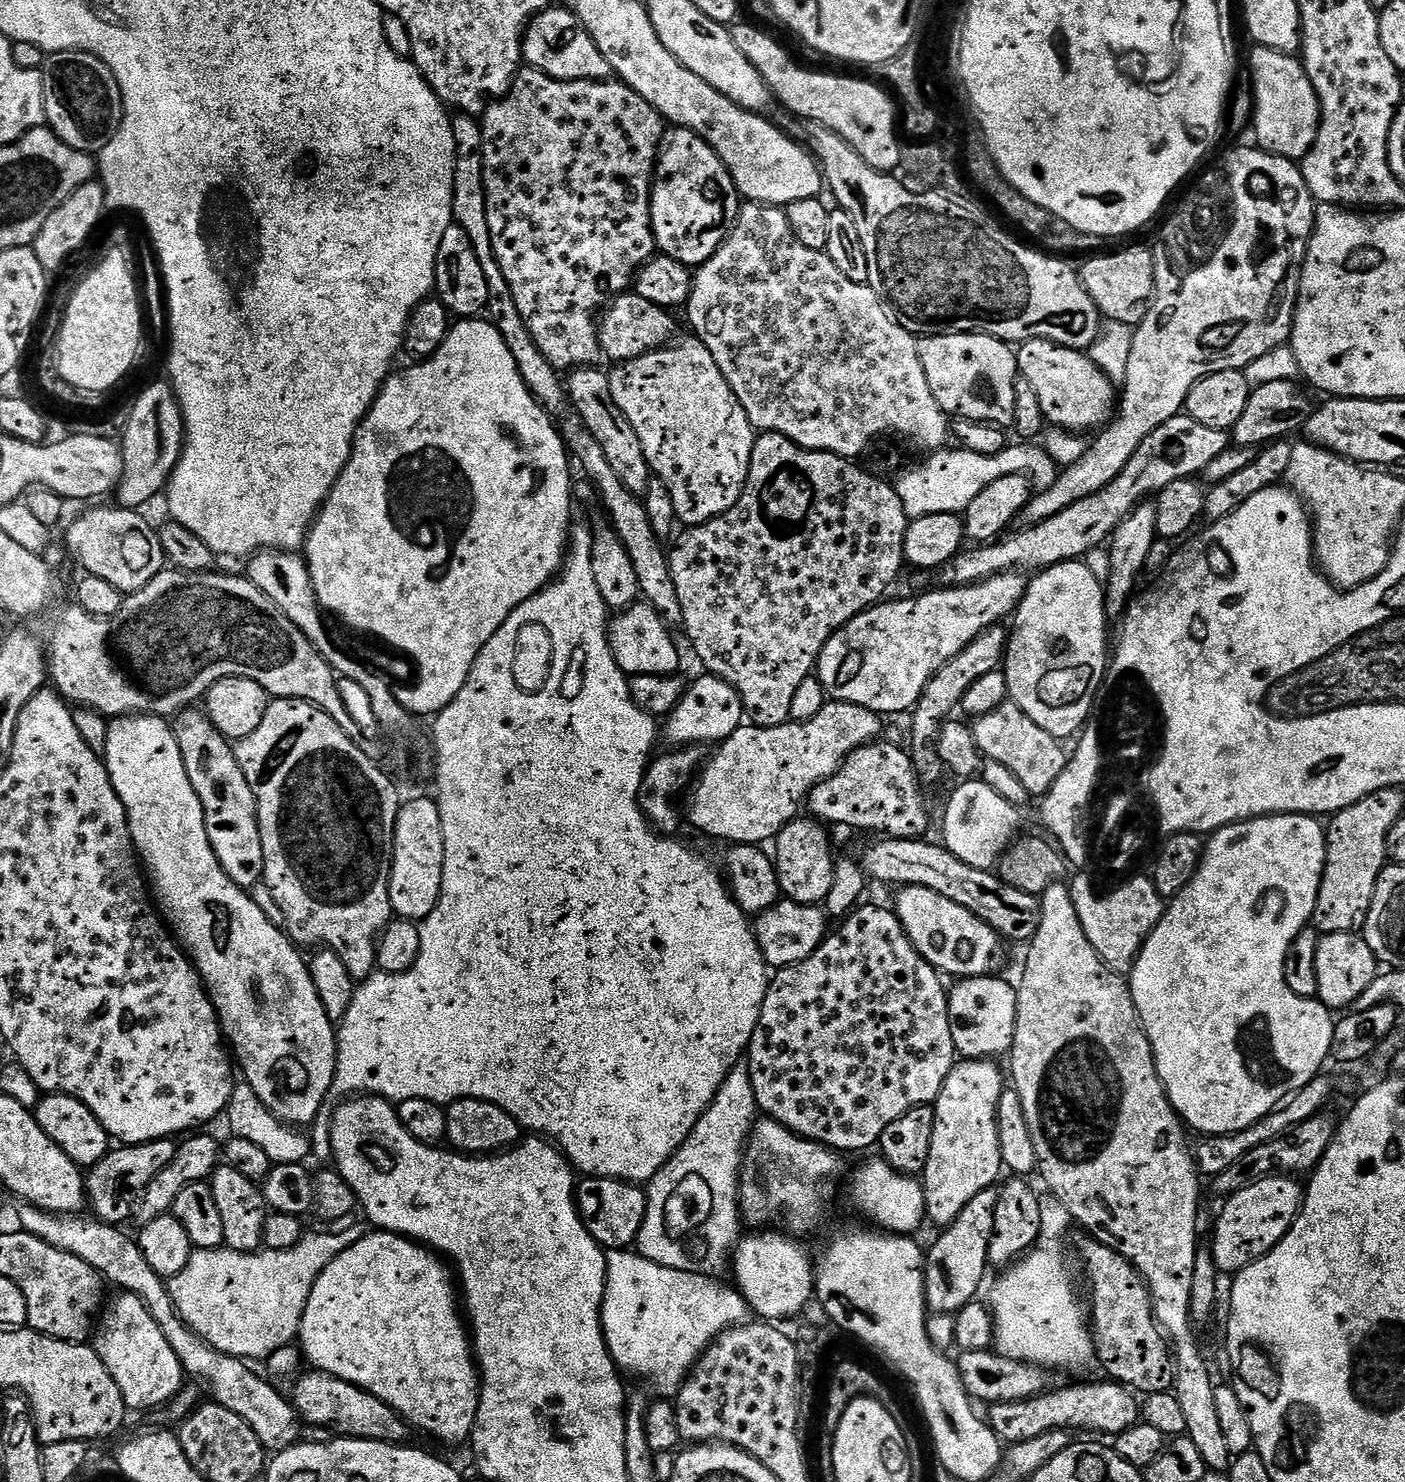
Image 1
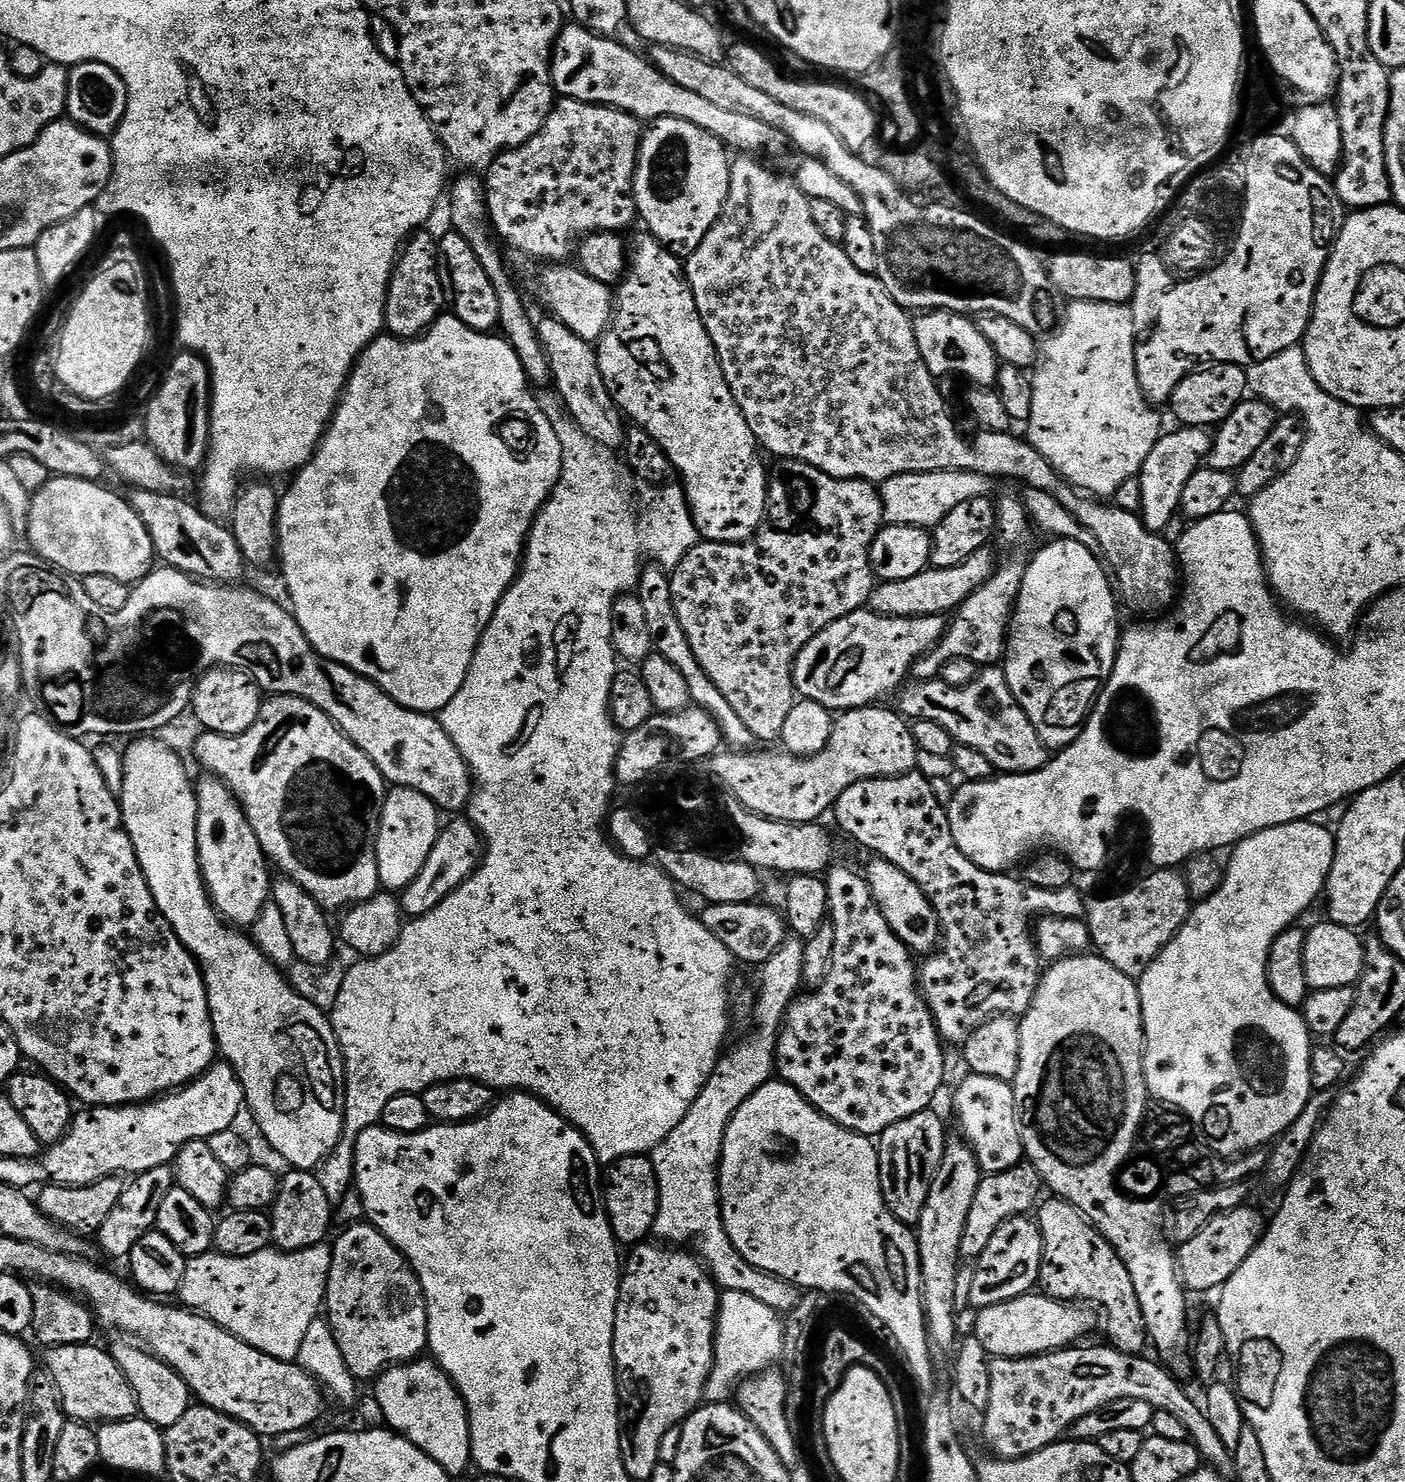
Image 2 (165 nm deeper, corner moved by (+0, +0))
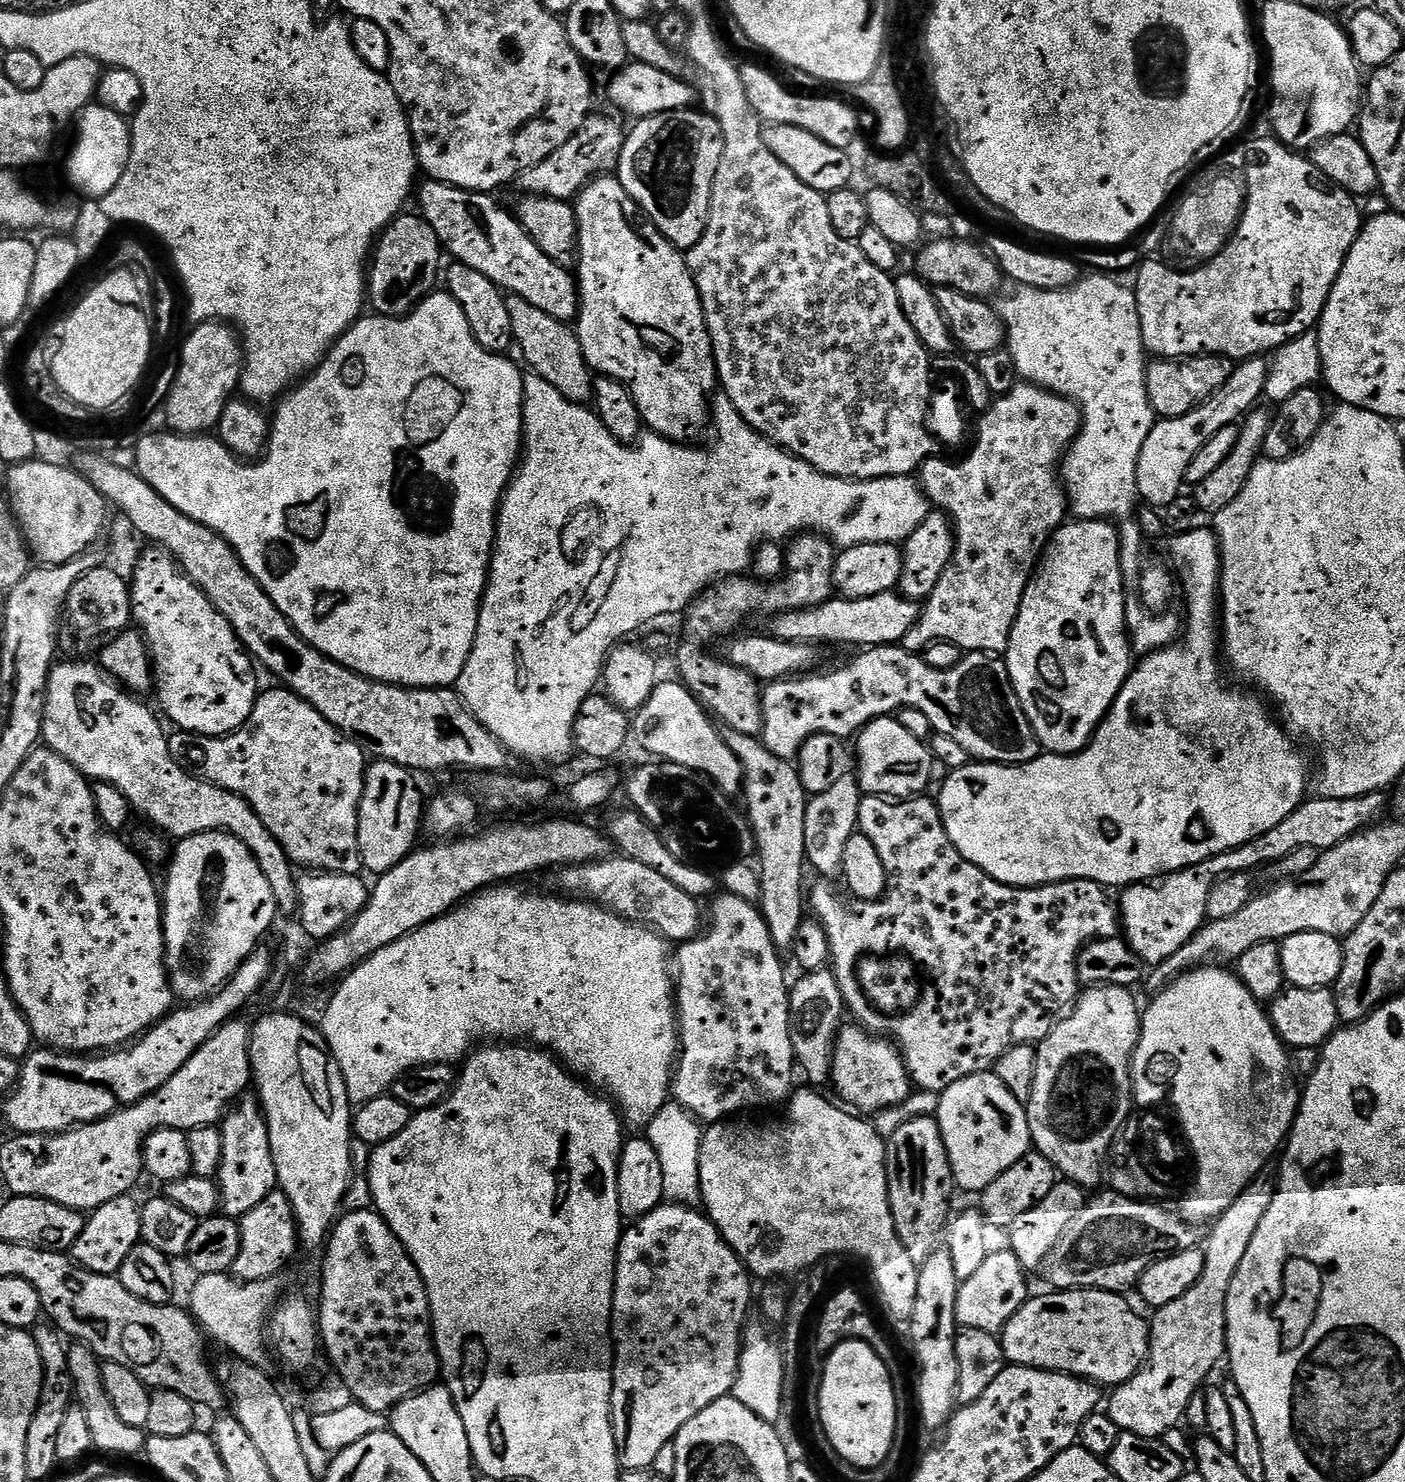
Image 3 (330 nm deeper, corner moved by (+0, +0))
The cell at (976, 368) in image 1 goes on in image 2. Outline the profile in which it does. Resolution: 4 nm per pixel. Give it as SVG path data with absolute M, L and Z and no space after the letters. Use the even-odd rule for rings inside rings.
M921 312L912 321L912 329L918 342L918 350L932 375L937 378L957 372L965 376L972 386L992 388L1001 366L994 346L978 330L978 326L967 315L959 312Z

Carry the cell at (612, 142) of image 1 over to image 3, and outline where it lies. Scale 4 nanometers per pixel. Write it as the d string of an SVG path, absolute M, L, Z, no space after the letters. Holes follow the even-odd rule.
M589 115L587 122L568 139L566 146L562 146L552 155L551 160L544 160L521 174L518 181L521 193L572 202L590 181L598 176L615 173L619 169L626 128L608 116L596 115Z

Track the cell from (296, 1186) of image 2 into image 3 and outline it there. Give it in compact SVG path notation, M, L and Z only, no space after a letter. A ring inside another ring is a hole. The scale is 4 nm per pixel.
M273 1190L254 1206L245 1216L239 1217L242 1234L242 1250L238 1258L234 1258L231 1275L237 1280L246 1282L262 1282L279 1277L279 1272L296 1256L296 1248L301 1247L300 1225L296 1223L294 1206L290 1206L290 1198L279 1190Z

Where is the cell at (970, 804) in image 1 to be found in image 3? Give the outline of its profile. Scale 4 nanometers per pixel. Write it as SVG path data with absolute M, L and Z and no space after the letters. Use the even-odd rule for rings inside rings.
M1195 526L1188 533L1173 535L1171 540L1172 560L1176 563L1174 572L1178 577L1182 596L1184 592L1184 600L1188 603L1188 618L1186 614L1186 627L1183 629L1182 639L1145 655L1133 667L1118 698L1114 698L1112 709L1105 714L1104 721L1096 728L1095 736L1088 741L1088 747L1071 756L1059 758L1049 758L1041 754L1030 763L1019 766L969 762L964 768L949 771L945 775L938 803L940 816L950 834L950 842L954 842L954 846L970 863L978 866L986 875L993 876L998 882L1015 888L1038 888L1042 884L1057 884L1063 880L1093 880L1095 884L1103 884L1109 889L1116 888L1115 890L1123 889L1129 884L1151 882L1170 872L1177 872L1203 860L1221 856L1223 852L1229 852L1238 846L1246 846L1246 842L1254 842L1254 838L1266 834L1266 830L1274 830L1278 822L1290 818L1290 814L1294 814L1297 806L1304 803L1309 795L1308 760L1296 749L1297 741L1289 735L1283 723L1274 715L1273 709L1255 691L1245 690L1243 687L1227 688L1224 685L1224 676L1220 673L1222 656L1218 651L1220 542L1215 531L1211 527Z

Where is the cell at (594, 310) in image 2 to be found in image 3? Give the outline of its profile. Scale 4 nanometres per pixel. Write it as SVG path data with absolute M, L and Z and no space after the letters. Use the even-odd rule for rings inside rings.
M425 179L423 183L418 188L421 208L419 211L424 221L434 226L434 234L438 234L441 249L447 255L449 252L455 263L470 266L470 270L478 270L478 274L486 274L486 278L490 278L490 282L497 284L508 296L517 296L530 302L530 306L550 314L550 318L558 318L565 322L575 321L576 313L580 311L580 289L575 275L565 265L546 258L546 254L542 254L542 250L534 246L520 221L509 209L507 212L506 209L499 208L487 192L467 192L430 179Z

